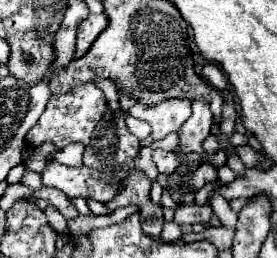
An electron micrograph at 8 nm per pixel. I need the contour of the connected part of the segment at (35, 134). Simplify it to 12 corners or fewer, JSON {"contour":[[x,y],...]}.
{"contour":[[84,83],[52,95],[26,141],[58,149],[88,145],[106,111],[104,93]]}

